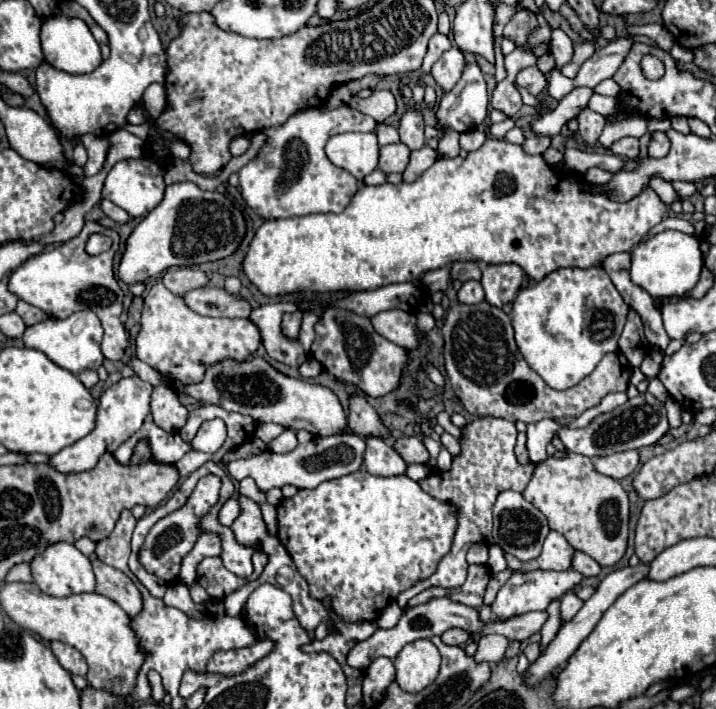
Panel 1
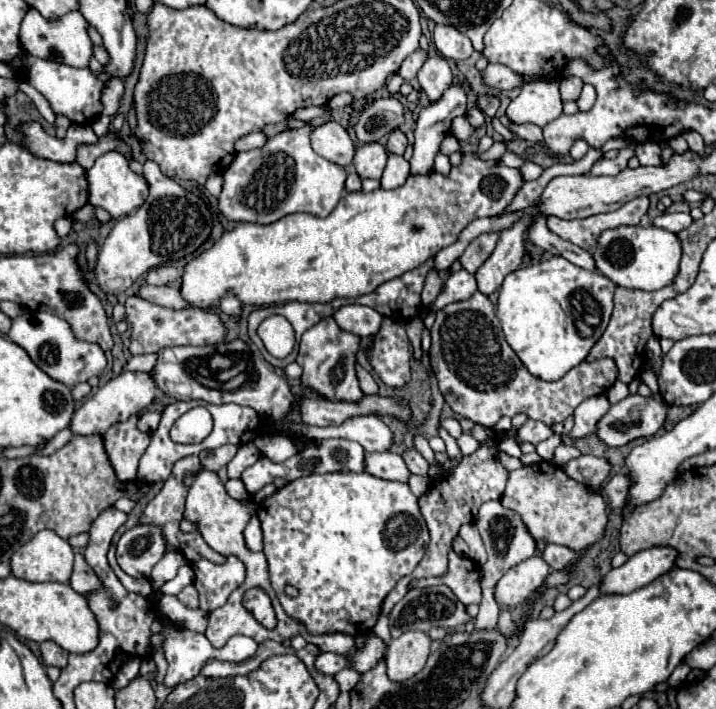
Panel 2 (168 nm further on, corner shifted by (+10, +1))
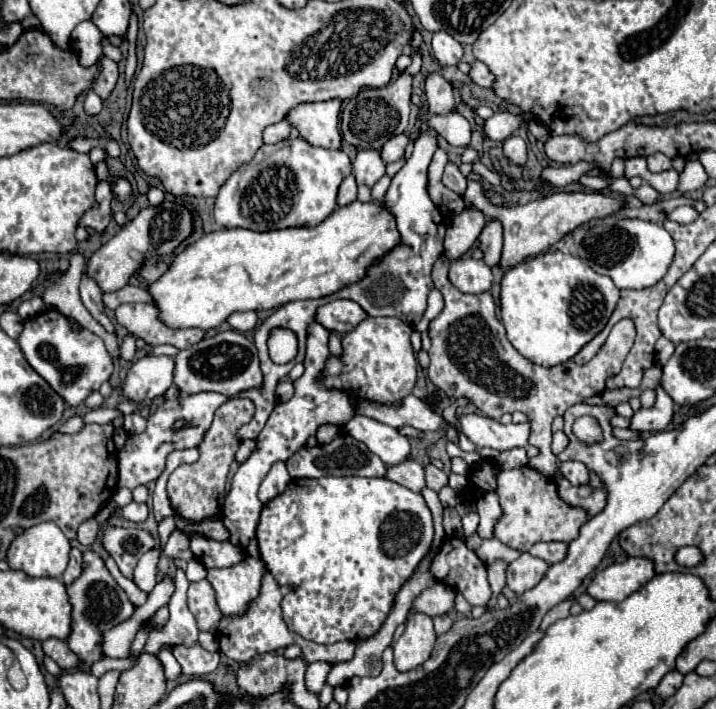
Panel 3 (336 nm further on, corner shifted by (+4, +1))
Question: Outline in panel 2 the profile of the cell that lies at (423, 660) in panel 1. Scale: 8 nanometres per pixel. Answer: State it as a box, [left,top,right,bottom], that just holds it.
[386,631,430,681]

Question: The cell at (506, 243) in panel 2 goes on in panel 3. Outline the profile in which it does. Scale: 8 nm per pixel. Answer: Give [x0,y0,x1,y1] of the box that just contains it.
[488,193,622,269]

